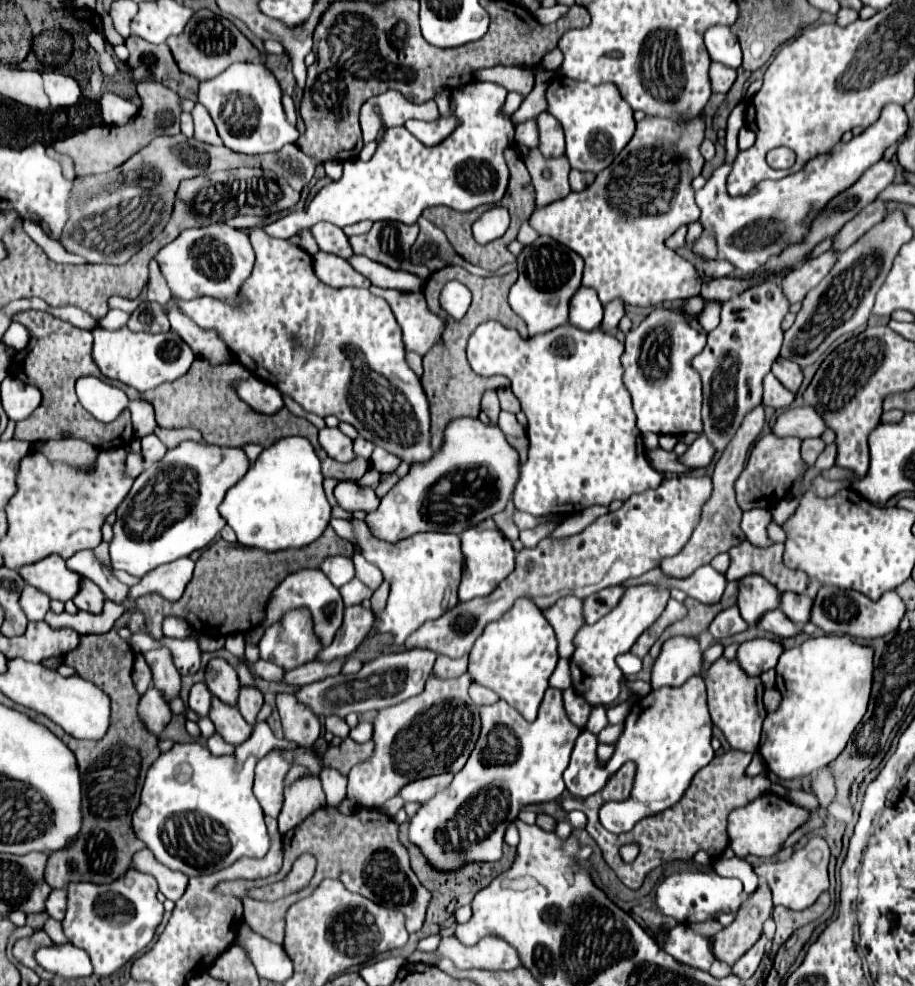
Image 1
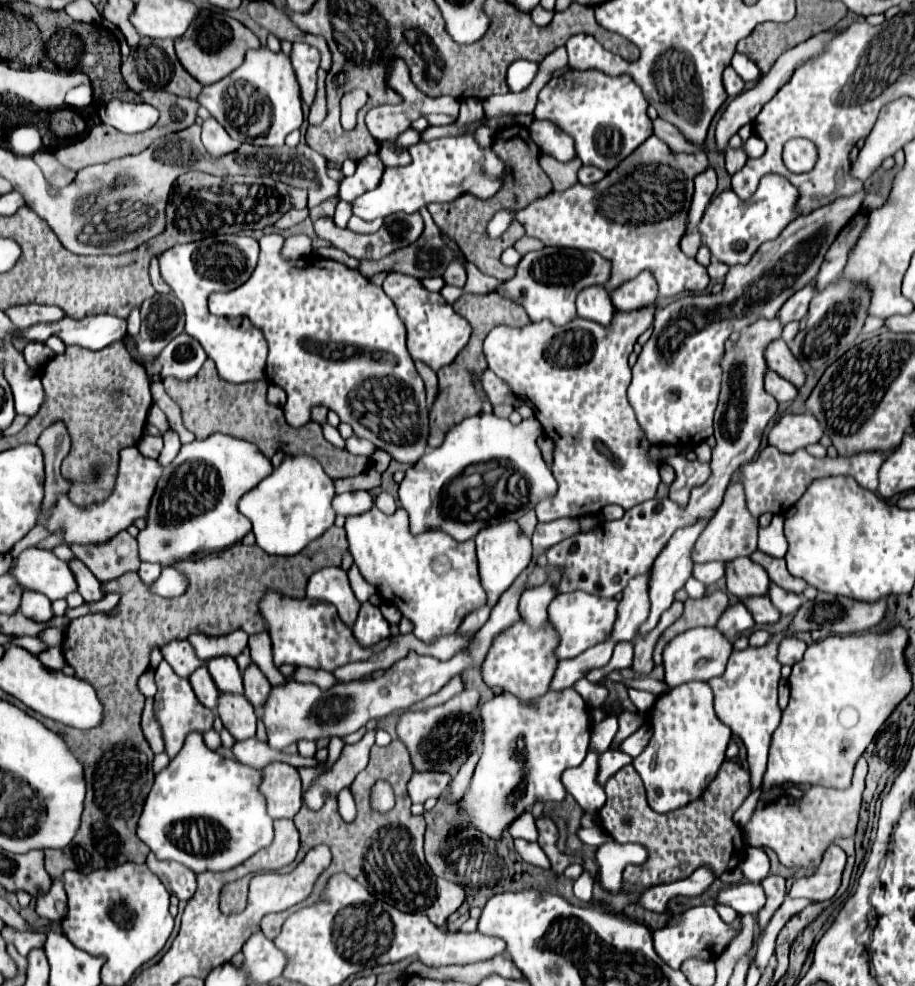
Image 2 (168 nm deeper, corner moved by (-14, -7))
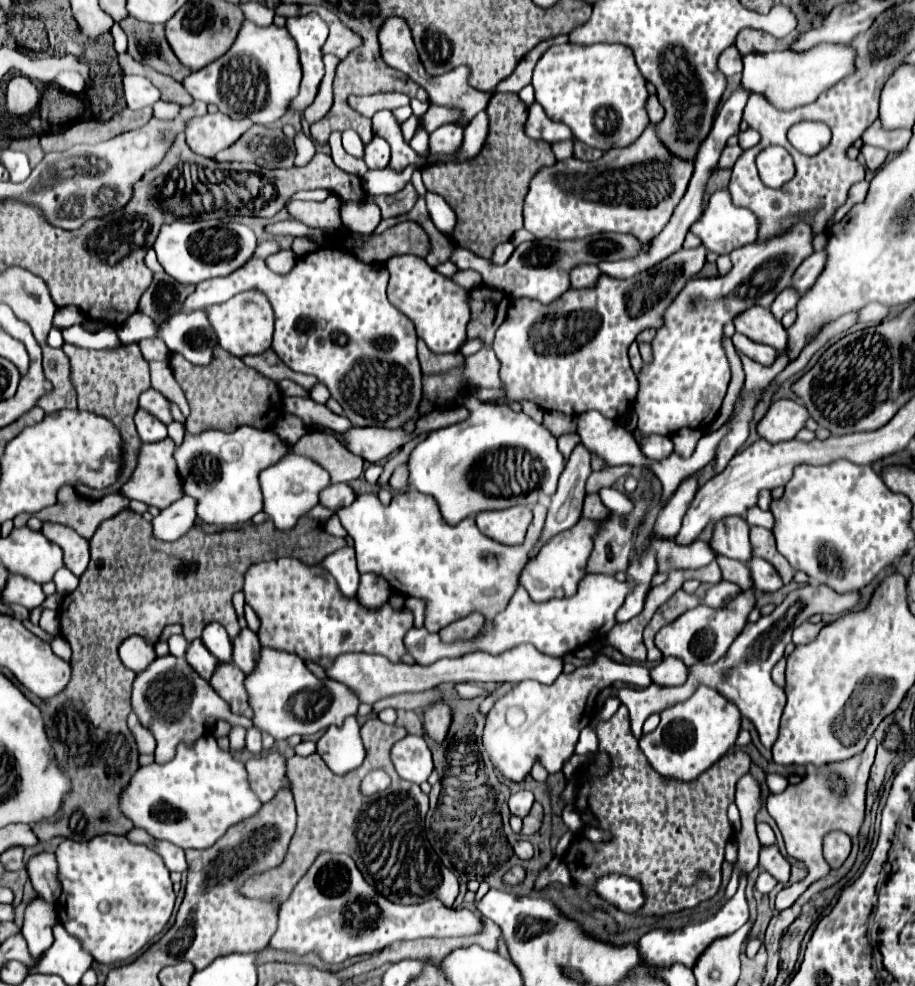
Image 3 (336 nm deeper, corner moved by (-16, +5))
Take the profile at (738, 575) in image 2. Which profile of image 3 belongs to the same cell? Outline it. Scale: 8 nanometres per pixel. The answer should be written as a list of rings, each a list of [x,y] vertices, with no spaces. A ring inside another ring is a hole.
[[[726,516],[720,522],[714,522],[710,546],[716,554],[748,562],[752,558],[750,538],[748,538],[748,524],[742,516]]]

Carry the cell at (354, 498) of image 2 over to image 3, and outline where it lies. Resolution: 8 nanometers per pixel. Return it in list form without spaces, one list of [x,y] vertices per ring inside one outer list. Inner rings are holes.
[[[330,484],[328,488],[324,488],[324,492],[320,492],[320,504],[330,510],[346,508],[354,502],[354,498],[356,496],[348,484]]]

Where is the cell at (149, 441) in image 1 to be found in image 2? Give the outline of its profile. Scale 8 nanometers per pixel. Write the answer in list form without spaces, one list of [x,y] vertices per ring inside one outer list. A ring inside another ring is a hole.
[[[144,434],[138,442],[138,450],[146,456],[146,458],[158,458],[158,454],[162,452],[162,438],[160,436],[152,436],[152,434]]]

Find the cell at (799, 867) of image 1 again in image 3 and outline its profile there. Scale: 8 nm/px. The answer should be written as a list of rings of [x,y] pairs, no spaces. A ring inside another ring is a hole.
[[[828,832],[824,836],[824,858],[830,864],[830,868],[842,866],[842,862],[848,858],[852,848],[850,836],[844,832]]]

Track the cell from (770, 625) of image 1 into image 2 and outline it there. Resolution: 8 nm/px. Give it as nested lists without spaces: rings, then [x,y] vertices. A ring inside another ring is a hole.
[[[766,596],[748,598],[748,600],[744,600],[744,604],[752,612],[756,624],[776,624],[782,618],[782,614],[774,608],[774,604],[770,604],[770,600]]]

